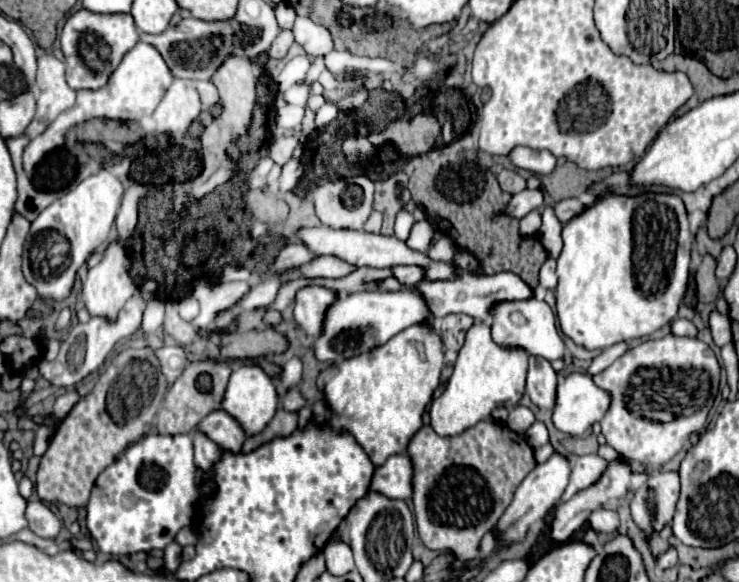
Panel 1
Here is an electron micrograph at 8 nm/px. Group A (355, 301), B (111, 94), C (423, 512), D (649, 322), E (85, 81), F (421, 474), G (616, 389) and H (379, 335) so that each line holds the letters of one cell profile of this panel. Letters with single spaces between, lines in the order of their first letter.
A H
B
C F
D
E
G

